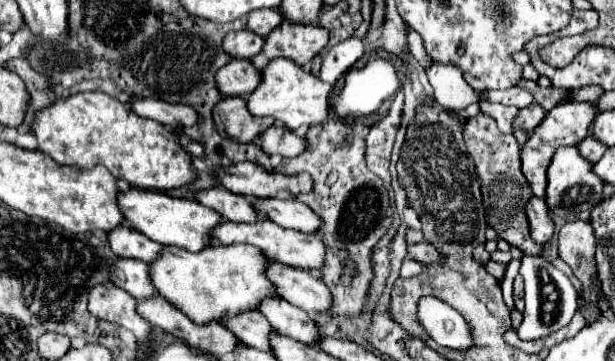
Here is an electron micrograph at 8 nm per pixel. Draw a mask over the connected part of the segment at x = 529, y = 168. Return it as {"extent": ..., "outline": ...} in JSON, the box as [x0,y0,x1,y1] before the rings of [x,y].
{"extent":[521,101,597,199],"outline":[[[565,101],[557,107],[553,107],[541,125],[535,127],[533,135],[521,149],[521,171],[527,177],[533,195],[545,199],[545,171],[549,169],[549,159],[553,159],[553,153],[563,145],[579,145],[581,139],[589,135],[589,127],[593,125],[593,119],[597,117],[597,105],[593,103],[577,103],[577,101]]]}

